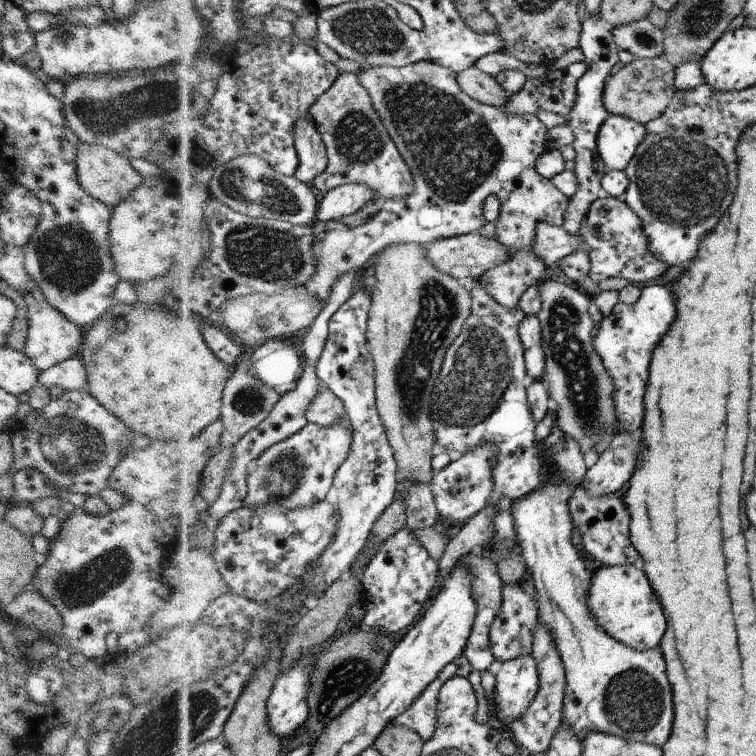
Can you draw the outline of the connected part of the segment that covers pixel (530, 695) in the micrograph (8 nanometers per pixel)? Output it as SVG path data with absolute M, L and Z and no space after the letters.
M531 654L502 663L495 677L495 700L491 701L496 724L503 728L523 715L538 695L540 684L539 666Z

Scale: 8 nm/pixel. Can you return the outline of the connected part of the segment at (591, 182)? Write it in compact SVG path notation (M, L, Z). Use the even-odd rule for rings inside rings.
M594 13L588 15L584 20L582 38L579 40L579 50L582 50L588 71L577 81L577 98L568 118L569 128L575 137L572 146L576 152L576 159L574 160L576 170L573 172L579 180L579 190L575 196L571 197L571 204L565 215L563 226L570 233L578 233L589 206L603 196L601 181L607 171L598 153L597 137L604 120L609 116L603 104L605 81L612 72L614 65L619 61L619 52L621 51L614 43L611 29Z

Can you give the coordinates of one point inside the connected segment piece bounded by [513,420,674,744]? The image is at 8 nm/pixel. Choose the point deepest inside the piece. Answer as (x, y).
(611, 688)

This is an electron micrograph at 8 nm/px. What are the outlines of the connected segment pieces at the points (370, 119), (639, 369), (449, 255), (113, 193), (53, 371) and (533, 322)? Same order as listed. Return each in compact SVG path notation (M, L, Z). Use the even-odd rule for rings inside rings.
M343 72L341 78L311 109L317 130L323 135L329 155L329 168L313 183L322 195L351 183L370 185L389 202L413 192L415 181L412 170L399 146L392 139L386 124L375 108L375 101L364 87L358 73Z
M648 286L642 291L637 302L626 305L618 302L608 318L600 322L594 345L599 358L613 379L615 388L615 406L617 411L617 432L636 432L642 426L644 417L644 392L648 382L648 366L654 348L660 344L664 334L670 330L670 324L676 320L676 298L666 286Z
M478 232L439 239L426 244L425 248L427 249L428 261L432 264L432 267L443 274L455 277L457 280L464 280L464 278L478 280L485 271L496 267L507 259L505 247L496 238L488 239Z
M81 143L76 156L76 173L80 187L91 198L103 203L106 207L118 207L131 196L143 182L143 177L131 166L130 158L121 156L110 148L93 143Z
M76 356L39 374L37 385L46 389L60 386L64 391L85 390L88 383L84 364Z
M526 315L519 324L523 353L526 355L526 368L534 380L541 380L545 365L545 355L541 346L541 322L539 315Z

